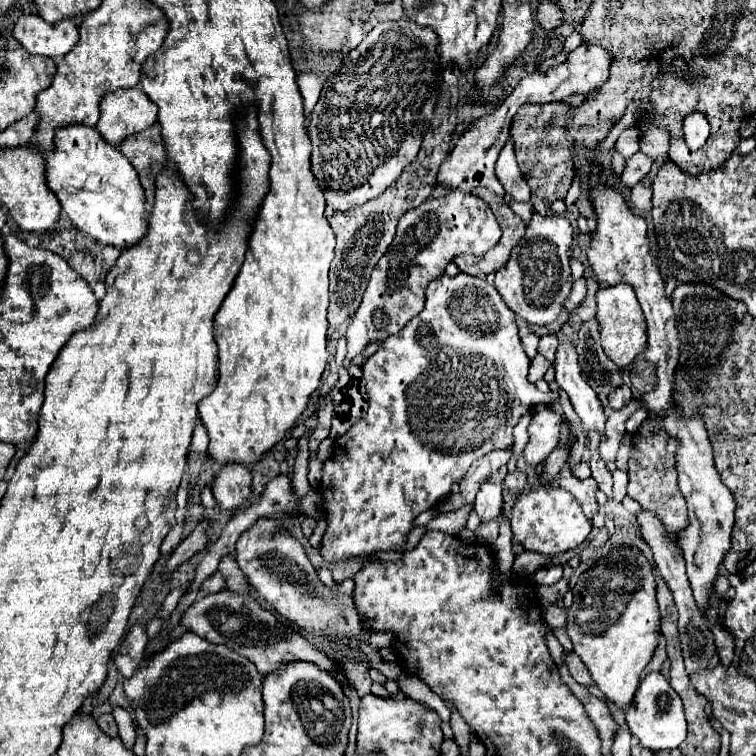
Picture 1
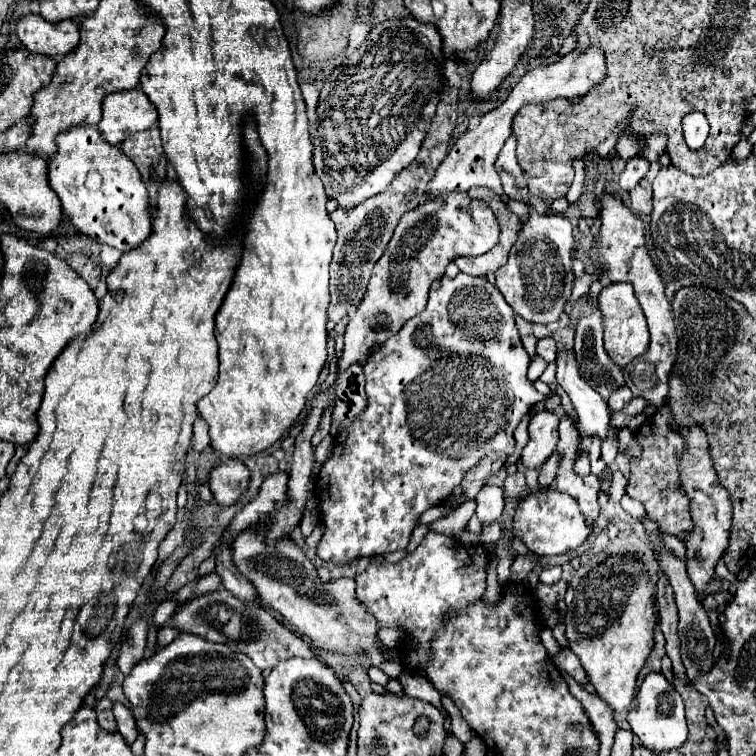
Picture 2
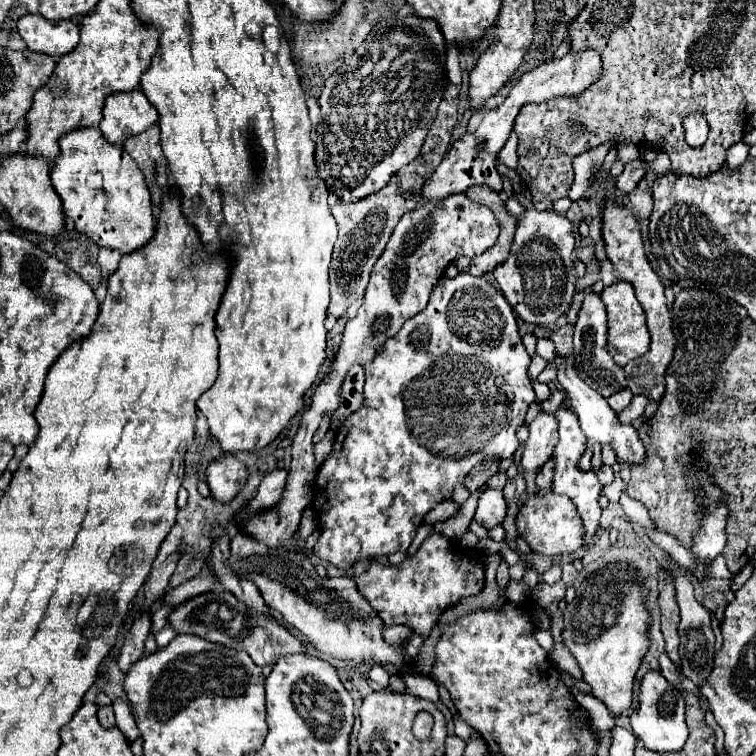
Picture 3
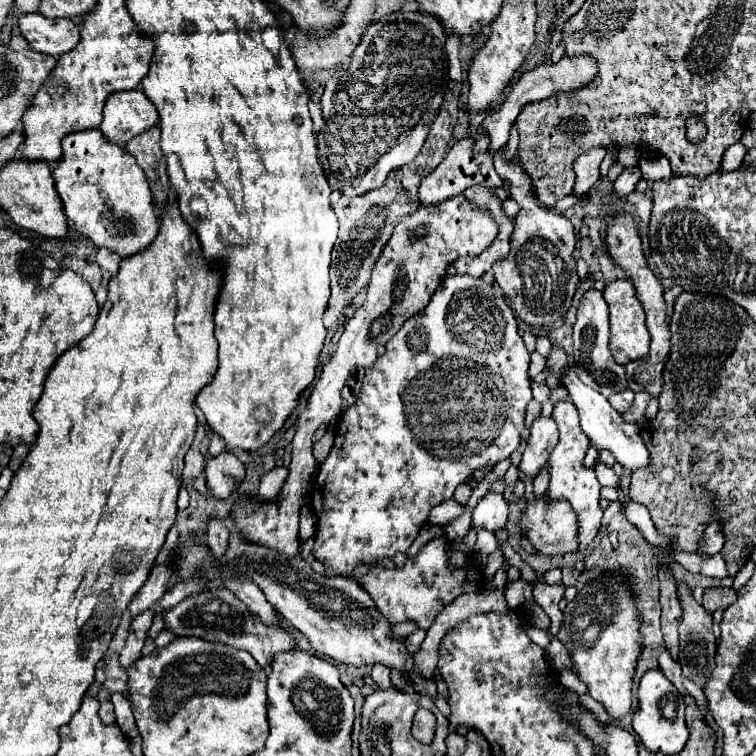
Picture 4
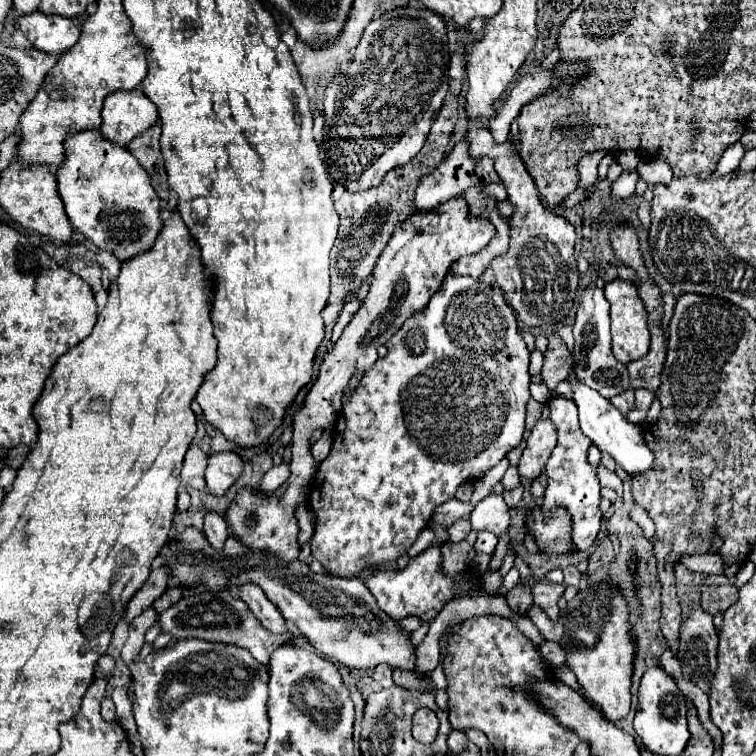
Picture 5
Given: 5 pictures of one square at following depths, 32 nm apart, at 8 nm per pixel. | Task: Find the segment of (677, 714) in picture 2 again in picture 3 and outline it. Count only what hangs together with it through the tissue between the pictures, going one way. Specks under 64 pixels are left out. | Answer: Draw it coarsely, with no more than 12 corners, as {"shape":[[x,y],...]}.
{"shape":[[646,672],[630,726],[654,752],[678,752],[688,728],[684,698]]}

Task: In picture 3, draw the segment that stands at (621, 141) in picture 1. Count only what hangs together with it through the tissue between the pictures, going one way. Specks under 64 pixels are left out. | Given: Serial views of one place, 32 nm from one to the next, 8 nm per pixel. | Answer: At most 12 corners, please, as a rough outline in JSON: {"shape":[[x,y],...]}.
{"shape":[[618,142],[618,158],[632,162],[640,158],[640,148],[634,142]]}

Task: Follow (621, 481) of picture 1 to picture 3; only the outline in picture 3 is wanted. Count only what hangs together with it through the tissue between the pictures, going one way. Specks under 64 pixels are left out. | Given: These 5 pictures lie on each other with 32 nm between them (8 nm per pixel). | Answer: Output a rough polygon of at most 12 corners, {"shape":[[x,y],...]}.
{"shape":[[616,474],[614,482],[605,486],[601,494],[609,501],[619,501],[625,490],[620,474]]}

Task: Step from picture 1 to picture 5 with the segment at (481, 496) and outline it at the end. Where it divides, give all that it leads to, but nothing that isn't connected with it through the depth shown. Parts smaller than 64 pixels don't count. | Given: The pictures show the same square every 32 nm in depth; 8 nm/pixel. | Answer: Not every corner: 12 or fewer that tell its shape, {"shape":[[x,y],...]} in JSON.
{"shape":[[500,494],[486,496],[470,516],[472,529],[508,532],[510,514]]}

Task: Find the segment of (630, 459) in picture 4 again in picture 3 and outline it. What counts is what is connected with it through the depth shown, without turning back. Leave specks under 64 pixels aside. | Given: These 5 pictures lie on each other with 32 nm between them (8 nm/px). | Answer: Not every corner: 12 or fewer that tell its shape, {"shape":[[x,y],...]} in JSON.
{"shape":[[570,354],[558,384],[590,442],[612,444],[628,464],[646,450],[632,426],[620,424],[606,398],[576,372]]}

